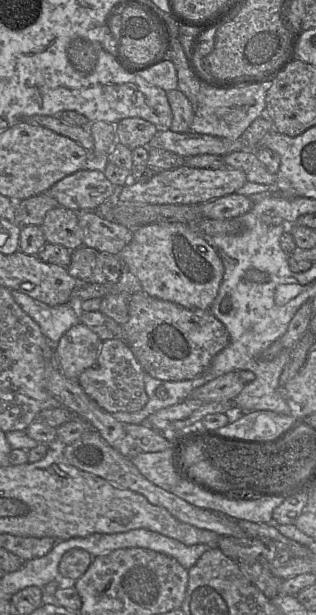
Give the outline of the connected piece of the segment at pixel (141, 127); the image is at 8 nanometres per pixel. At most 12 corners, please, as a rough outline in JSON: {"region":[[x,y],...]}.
{"region":[[138,117],[115,124],[117,142],[131,151],[158,132]]}

